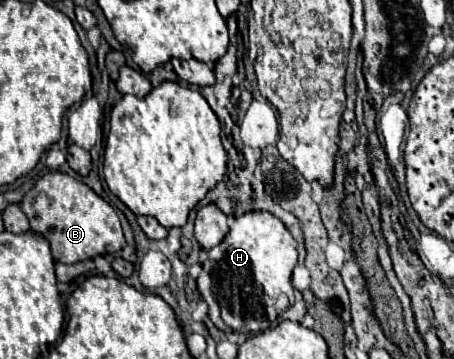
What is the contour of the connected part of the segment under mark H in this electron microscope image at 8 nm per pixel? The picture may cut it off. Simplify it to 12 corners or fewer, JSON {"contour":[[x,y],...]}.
{"contour":[[236,217],[202,265],[224,323],[268,329],[294,303],[296,241],[278,217]]}

